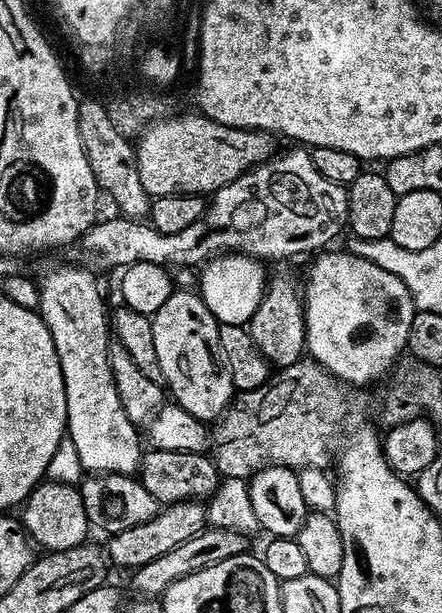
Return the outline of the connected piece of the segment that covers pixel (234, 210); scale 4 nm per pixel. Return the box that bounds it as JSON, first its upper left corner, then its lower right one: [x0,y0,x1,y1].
[75,148,348,272]

